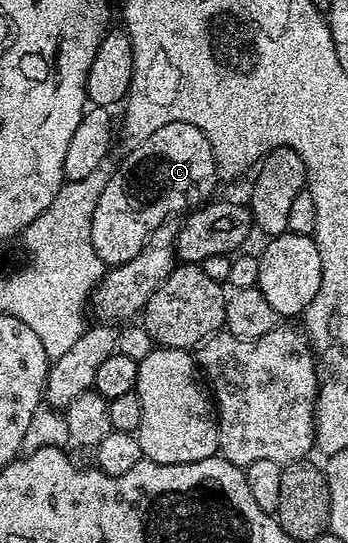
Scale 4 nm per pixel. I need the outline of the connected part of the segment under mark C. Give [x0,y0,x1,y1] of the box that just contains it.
[91,125,219,268]

